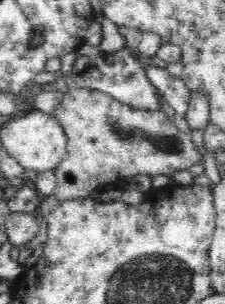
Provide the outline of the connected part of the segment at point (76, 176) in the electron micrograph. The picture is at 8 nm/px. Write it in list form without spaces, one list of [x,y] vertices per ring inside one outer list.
[[[83,88],[62,95],[60,108],[54,114],[60,118],[68,139],[65,157],[62,157],[53,169],[56,187],[52,194],[53,199],[58,202],[89,197],[101,185],[117,183],[117,180],[123,181],[135,173],[167,174],[182,169],[188,170],[191,165],[198,162],[205,163],[191,141],[190,132],[181,131],[160,108],[141,109],[117,101],[111,96],[92,94]]]

